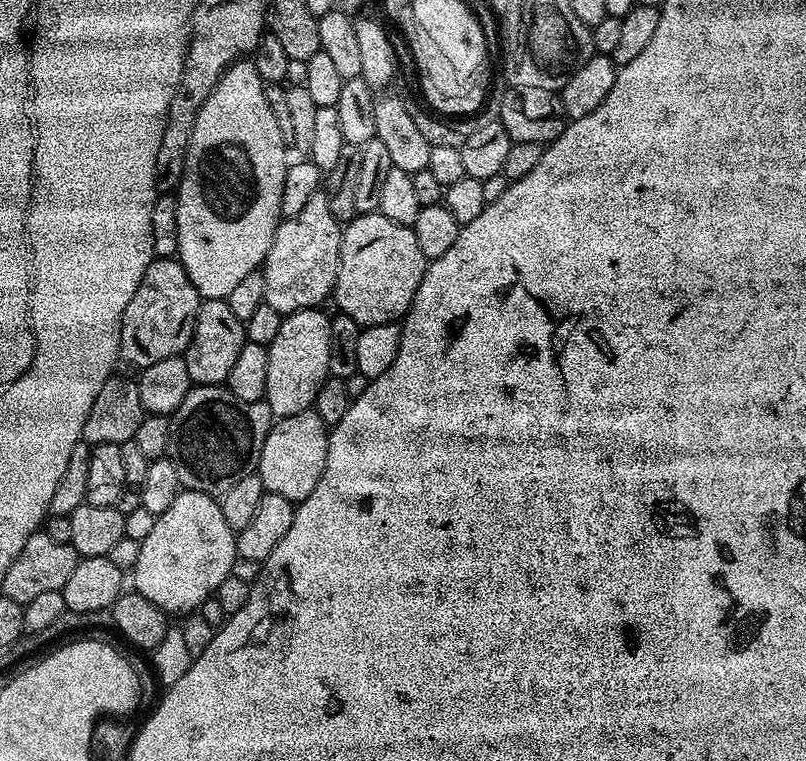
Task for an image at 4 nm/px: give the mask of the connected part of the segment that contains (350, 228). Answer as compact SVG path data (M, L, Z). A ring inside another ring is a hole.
M378 210L357 215L356 219L347 221L340 238L340 269L334 298L341 313L349 316L357 326L391 325L408 313L425 267L424 255L418 250L418 238L414 238L411 227L391 221Z

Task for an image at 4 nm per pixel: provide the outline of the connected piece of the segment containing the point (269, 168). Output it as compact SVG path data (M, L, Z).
M241 58L229 63L228 68L222 74L222 78L212 88L210 98L198 110L198 118L194 122L194 134L190 138L190 150L186 158L186 170L180 179L180 187L175 189L174 195L177 202L177 226L178 226L178 259L180 264L190 274L190 282L194 282L194 290L204 300L227 300L230 290L246 274L257 271L263 265L266 254L274 242L276 226L280 223L280 203L282 202L282 182L286 178L286 170L290 163L290 157L284 153L286 142L282 138L282 130L278 130L278 122L274 118L274 110L270 110L270 102L266 102L264 93L266 85L264 79L258 74L255 59Z

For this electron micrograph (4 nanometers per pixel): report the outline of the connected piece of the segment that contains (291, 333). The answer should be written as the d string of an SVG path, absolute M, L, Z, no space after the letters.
M307 308L290 312L284 316L282 326L278 326L278 335L274 342L267 344L268 365L266 366L266 390L264 400L273 417L279 418L309 411L313 407L316 395L330 377L330 348L333 321L326 318L319 308Z

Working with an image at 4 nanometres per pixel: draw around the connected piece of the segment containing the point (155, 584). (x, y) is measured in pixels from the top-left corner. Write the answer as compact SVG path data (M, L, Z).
M181 490L170 510L156 517L154 530L140 542L138 562L130 573L130 579L136 583L133 584L135 591L140 592L142 598L150 598L150 602L154 602L154 606L158 606L164 613L192 614L199 609L196 608L199 604L207 600L209 603L215 597L218 586L222 586L222 582L226 582L226 578L232 575L236 558L236 532L227 524L220 509L220 500L204 492Z

